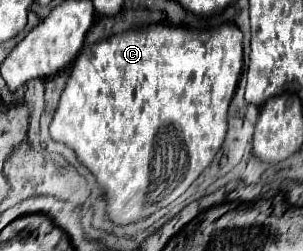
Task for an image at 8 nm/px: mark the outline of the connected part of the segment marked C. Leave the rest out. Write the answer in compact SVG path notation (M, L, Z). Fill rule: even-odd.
M157 23L143 26L143 28L133 28L133 30L127 30L123 34L109 36L109 38L99 40L97 44L93 44L89 48L83 48L81 54L77 56L77 60L73 62L65 90L61 94L61 100L59 100L59 108L57 108L53 122L51 122L51 138L73 148L77 158L95 174L99 186L105 190L107 214L109 214L111 222L123 226L123 224L143 220L143 218L151 216L153 212L161 210L163 206L171 204L173 200L177 200L215 158L215 154L217 154L217 150L223 144L225 134L227 134L227 110L229 110L231 98L235 94L241 68L243 68L243 34L235 24L221 24L201 31L179 25Z

